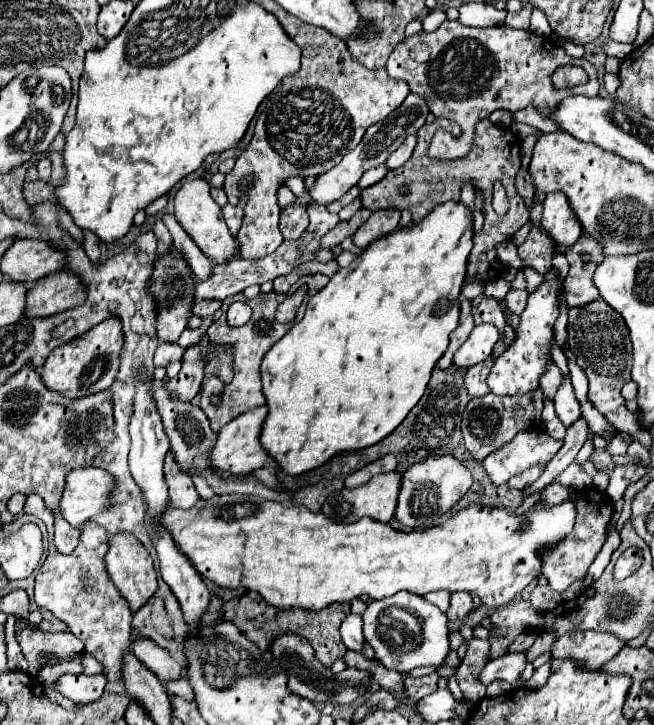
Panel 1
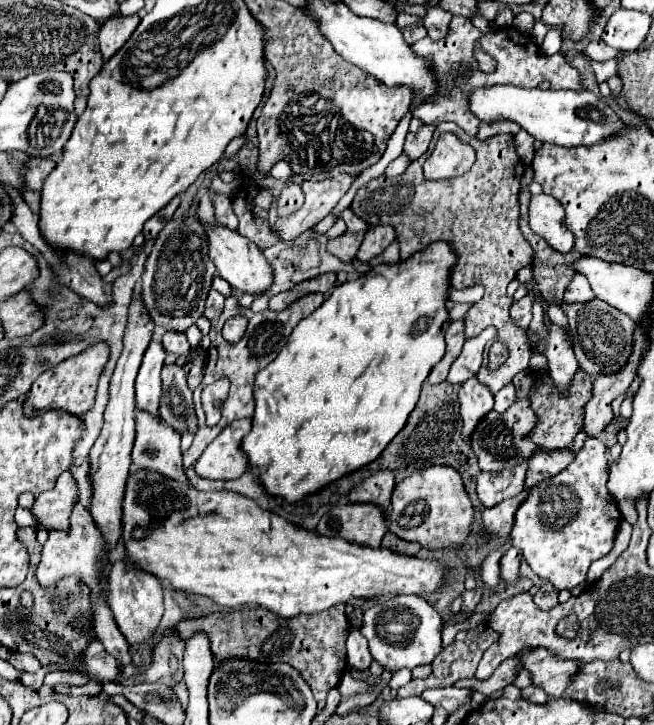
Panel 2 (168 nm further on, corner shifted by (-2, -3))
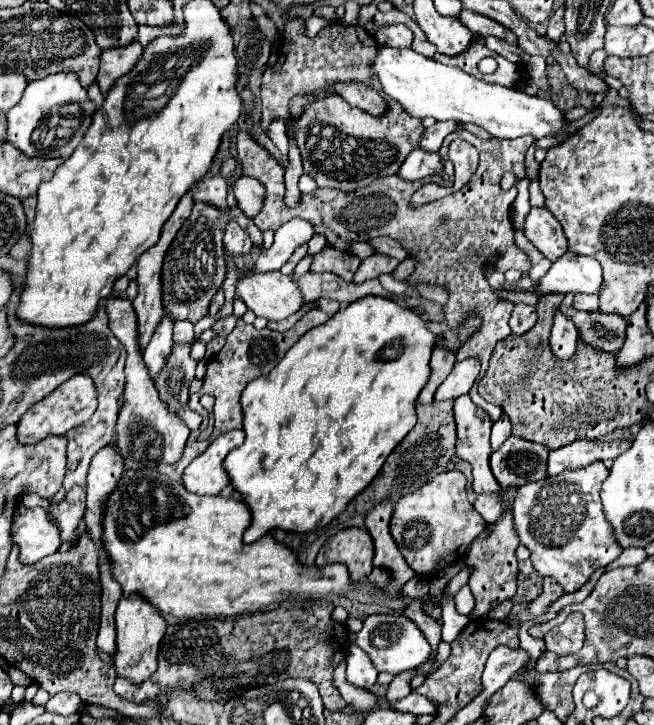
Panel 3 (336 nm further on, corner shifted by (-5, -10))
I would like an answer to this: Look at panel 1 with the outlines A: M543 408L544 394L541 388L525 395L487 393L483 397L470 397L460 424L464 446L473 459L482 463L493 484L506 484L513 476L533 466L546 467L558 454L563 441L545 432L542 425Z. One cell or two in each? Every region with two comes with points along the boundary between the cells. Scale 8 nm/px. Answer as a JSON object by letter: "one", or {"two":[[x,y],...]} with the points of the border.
{"A":{"two":[[541,425],[520,430],[505,444],[491,451],[481,462]]}}

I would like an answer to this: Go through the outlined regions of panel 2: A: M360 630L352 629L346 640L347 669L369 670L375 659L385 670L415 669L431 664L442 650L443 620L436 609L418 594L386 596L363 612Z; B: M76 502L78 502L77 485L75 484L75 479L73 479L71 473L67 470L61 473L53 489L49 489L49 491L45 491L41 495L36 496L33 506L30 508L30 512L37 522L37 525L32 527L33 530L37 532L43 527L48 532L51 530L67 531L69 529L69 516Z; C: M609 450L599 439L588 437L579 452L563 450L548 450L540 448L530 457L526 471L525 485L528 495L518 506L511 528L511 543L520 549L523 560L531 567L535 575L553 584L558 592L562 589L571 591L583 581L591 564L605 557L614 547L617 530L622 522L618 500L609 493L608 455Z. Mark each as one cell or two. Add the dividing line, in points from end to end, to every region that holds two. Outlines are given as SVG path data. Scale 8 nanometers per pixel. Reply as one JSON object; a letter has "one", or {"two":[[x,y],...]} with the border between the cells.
{"A":{"two":[[360,630],[367,645],[373,659]]},"B":"one","C":{"two":[[576,452],[572,460],[564,468],[527,489]]}}

